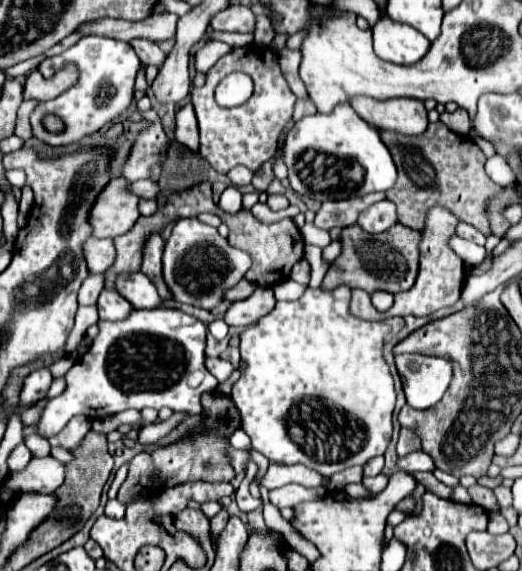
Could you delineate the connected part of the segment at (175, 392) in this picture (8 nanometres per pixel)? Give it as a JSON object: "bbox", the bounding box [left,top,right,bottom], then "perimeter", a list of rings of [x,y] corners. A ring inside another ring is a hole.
{"bbox":[35,308,217,438],"perimeter":[[[151,308],[151,310],[133,310],[127,318],[121,322],[105,322],[99,320],[99,334],[95,336],[91,348],[71,366],[71,370],[65,374],[65,390],[51,398],[47,408],[43,410],[43,416],[39,424],[35,426],[41,436],[51,438],[59,434],[65,424],[73,416],[87,416],[91,420],[113,416],[117,412],[123,412],[127,408],[143,410],[143,408],[155,408],[161,410],[163,406],[171,408],[173,412],[189,412],[189,414],[201,414],[201,396],[211,394],[217,386],[217,378],[207,372],[203,366],[205,358],[205,324],[181,310],[175,308]]]}

